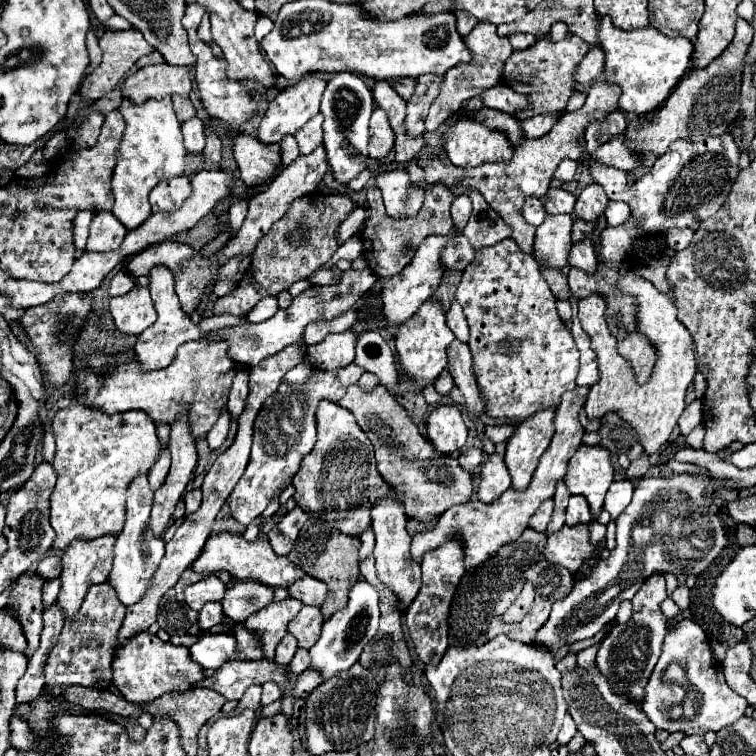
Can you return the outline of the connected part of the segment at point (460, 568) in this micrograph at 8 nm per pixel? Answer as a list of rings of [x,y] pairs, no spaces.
[[[458,536],[446,538],[438,548],[428,550],[422,558],[422,588],[406,610],[406,624],[408,624],[408,636],[414,644],[414,650],[424,664],[438,664],[448,648],[448,634],[446,634],[448,606],[452,602],[454,590],[464,570],[466,570],[464,550],[462,550],[462,540]]]

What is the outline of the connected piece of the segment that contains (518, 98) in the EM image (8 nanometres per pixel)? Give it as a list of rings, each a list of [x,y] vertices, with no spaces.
[[[494,86],[494,90],[484,90],[482,100],[488,108],[496,108],[510,116],[516,116],[530,106],[530,98],[526,98],[526,94],[514,92],[510,86]]]

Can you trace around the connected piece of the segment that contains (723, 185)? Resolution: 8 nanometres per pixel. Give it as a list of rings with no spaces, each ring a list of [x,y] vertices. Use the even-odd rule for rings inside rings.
[[[732,134],[708,136],[700,142],[676,140],[670,144],[668,152],[662,154],[652,168],[642,176],[630,180],[630,172],[598,164],[590,158],[586,150],[586,140],[578,140],[582,158],[588,160],[590,176],[600,184],[610,200],[624,200],[632,208],[632,220],[644,234],[662,234],[670,228],[692,228],[696,230],[706,218],[710,218],[726,202],[734,180],[738,178],[738,146]]]

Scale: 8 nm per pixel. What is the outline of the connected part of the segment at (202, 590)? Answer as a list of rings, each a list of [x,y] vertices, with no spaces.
[[[210,574],[204,580],[186,586],[184,598],[186,598],[186,604],[192,610],[198,612],[206,602],[222,600],[224,598],[224,590],[226,590],[226,586],[222,584],[222,580],[218,576],[214,576],[214,574]]]

